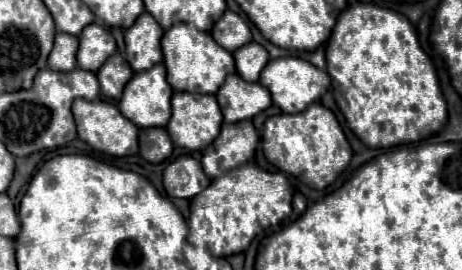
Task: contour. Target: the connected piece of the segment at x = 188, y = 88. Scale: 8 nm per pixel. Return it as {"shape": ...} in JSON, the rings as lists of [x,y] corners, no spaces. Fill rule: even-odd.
{"shape":[[[176,24],[162,36],[162,52],[164,64],[168,70],[168,82],[178,92],[192,94],[216,94],[216,90],[224,84],[228,74],[234,74],[234,58],[228,50],[218,46],[208,32],[196,30],[188,24]]]}

